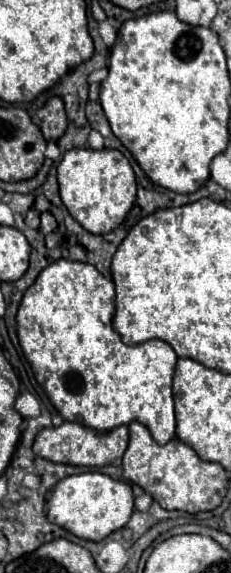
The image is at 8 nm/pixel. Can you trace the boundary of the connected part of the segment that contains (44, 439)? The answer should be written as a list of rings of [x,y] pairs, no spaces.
[[[65,421],[61,427],[41,429],[35,437],[33,451],[35,455],[53,463],[67,463],[67,465],[79,465],[79,467],[103,467],[123,457],[127,449],[127,441],[129,441],[129,433],[125,425],[111,431],[97,431],[79,423]]]

